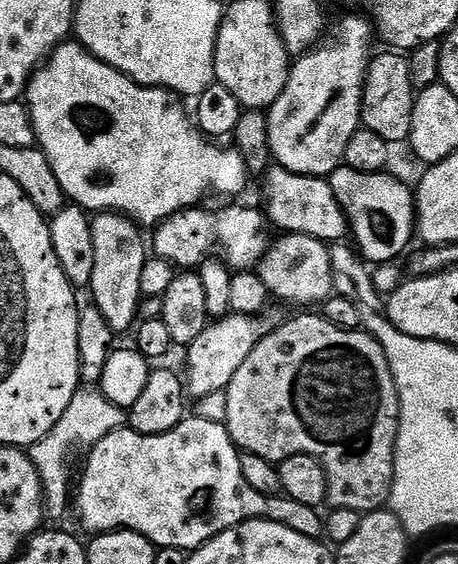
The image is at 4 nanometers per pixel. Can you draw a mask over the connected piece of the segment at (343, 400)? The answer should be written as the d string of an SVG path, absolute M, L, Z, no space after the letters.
M300 313L297 319L284 323L265 334L258 345L254 345L254 353L242 361L238 373L230 381L224 399L224 416L222 422L228 428L233 443L241 452L266 457L266 461L279 465L286 461L286 457L295 455L309 455L314 457L326 469L328 478L328 501L327 506L332 509L354 509L361 513L381 510L387 504L392 495L392 482L396 472L396 438L400 428L400 398L396 392L396 382L392 376L392 370L388 364L386 353L382 345L367 330L344 331L338 325L334 325L329 319L320 313Z

